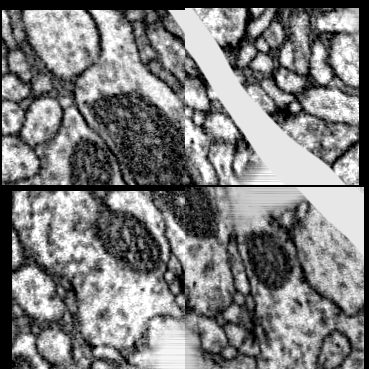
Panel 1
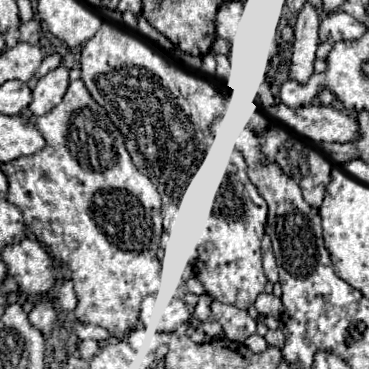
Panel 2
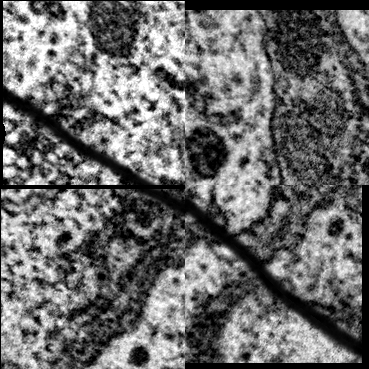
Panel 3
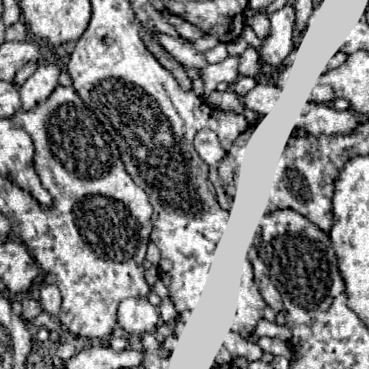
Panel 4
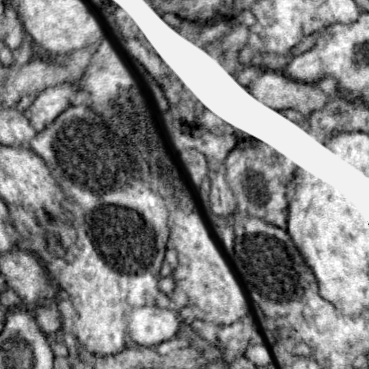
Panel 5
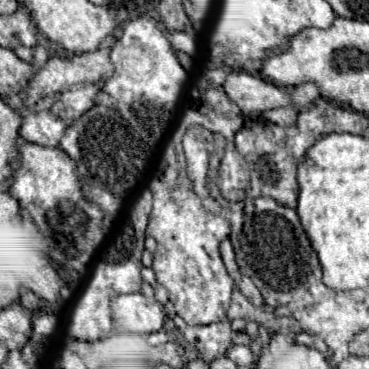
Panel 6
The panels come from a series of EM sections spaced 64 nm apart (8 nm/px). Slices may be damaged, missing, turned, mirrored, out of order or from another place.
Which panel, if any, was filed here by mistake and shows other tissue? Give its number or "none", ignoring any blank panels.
3

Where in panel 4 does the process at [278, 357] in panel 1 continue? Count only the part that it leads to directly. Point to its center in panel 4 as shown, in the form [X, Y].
[328, 338]

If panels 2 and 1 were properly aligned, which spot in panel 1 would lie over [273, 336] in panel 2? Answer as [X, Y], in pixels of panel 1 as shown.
[250, 351]

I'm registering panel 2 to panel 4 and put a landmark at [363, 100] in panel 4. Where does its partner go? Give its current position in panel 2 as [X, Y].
[348, 98]

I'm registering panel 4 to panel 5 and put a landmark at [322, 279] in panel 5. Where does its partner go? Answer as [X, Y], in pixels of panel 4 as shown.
[353, 290]

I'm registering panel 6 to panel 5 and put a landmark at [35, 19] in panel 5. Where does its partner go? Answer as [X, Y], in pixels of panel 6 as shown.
[49, 18]

